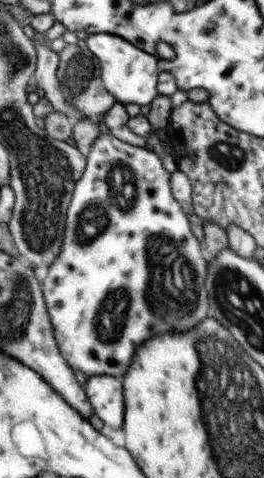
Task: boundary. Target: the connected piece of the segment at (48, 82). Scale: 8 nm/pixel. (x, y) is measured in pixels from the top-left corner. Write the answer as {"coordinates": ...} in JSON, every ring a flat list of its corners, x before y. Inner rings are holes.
{"coordinates":[[32,33,34,48,37,52,37,67,34,73,35,85,40,87,45,97,51,102,56,111,65,114,73,122,83,121,81,114,69,100,65,99,57,79,57,68,59,65,59,54,50,47,45,34]]}

